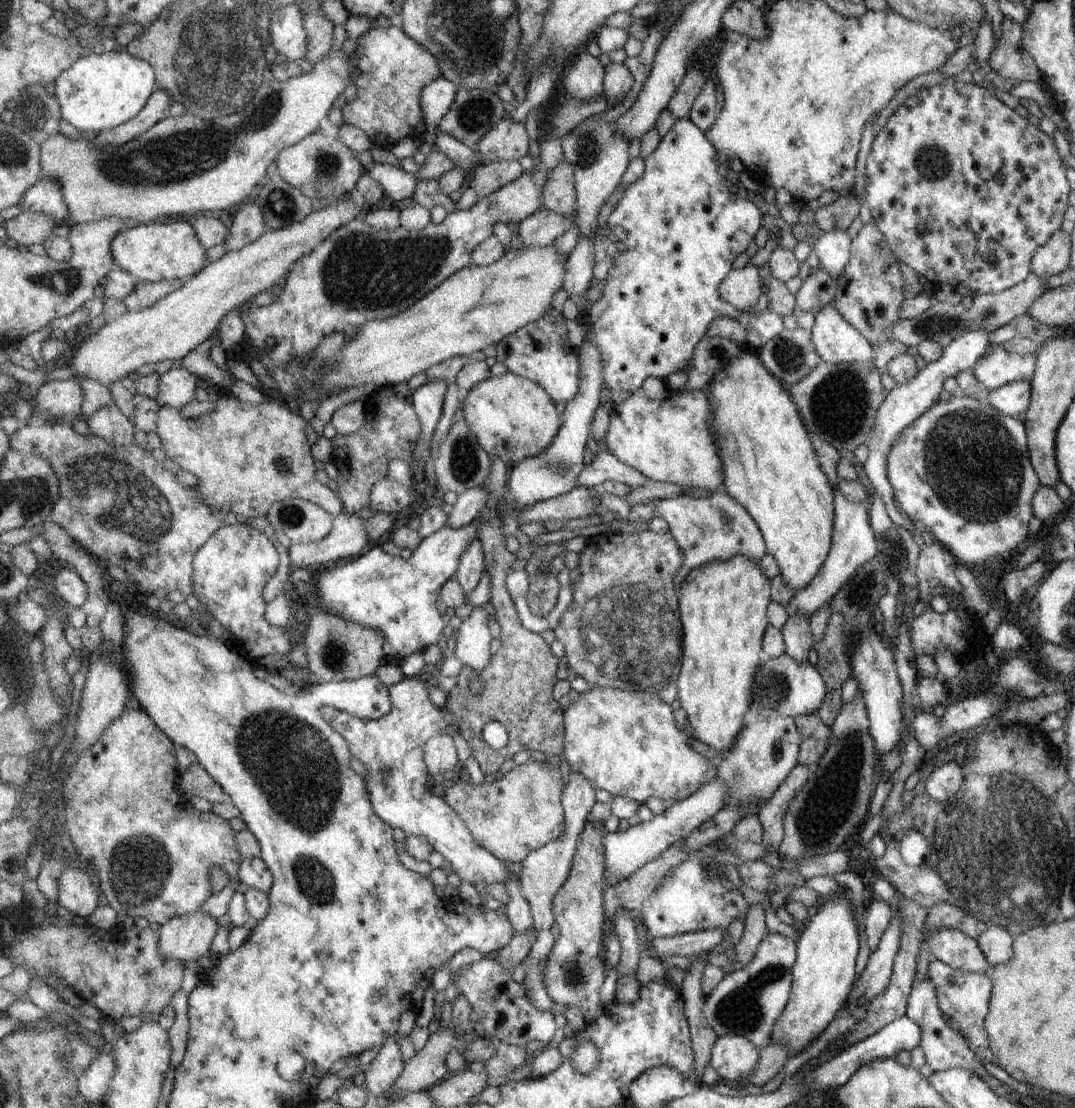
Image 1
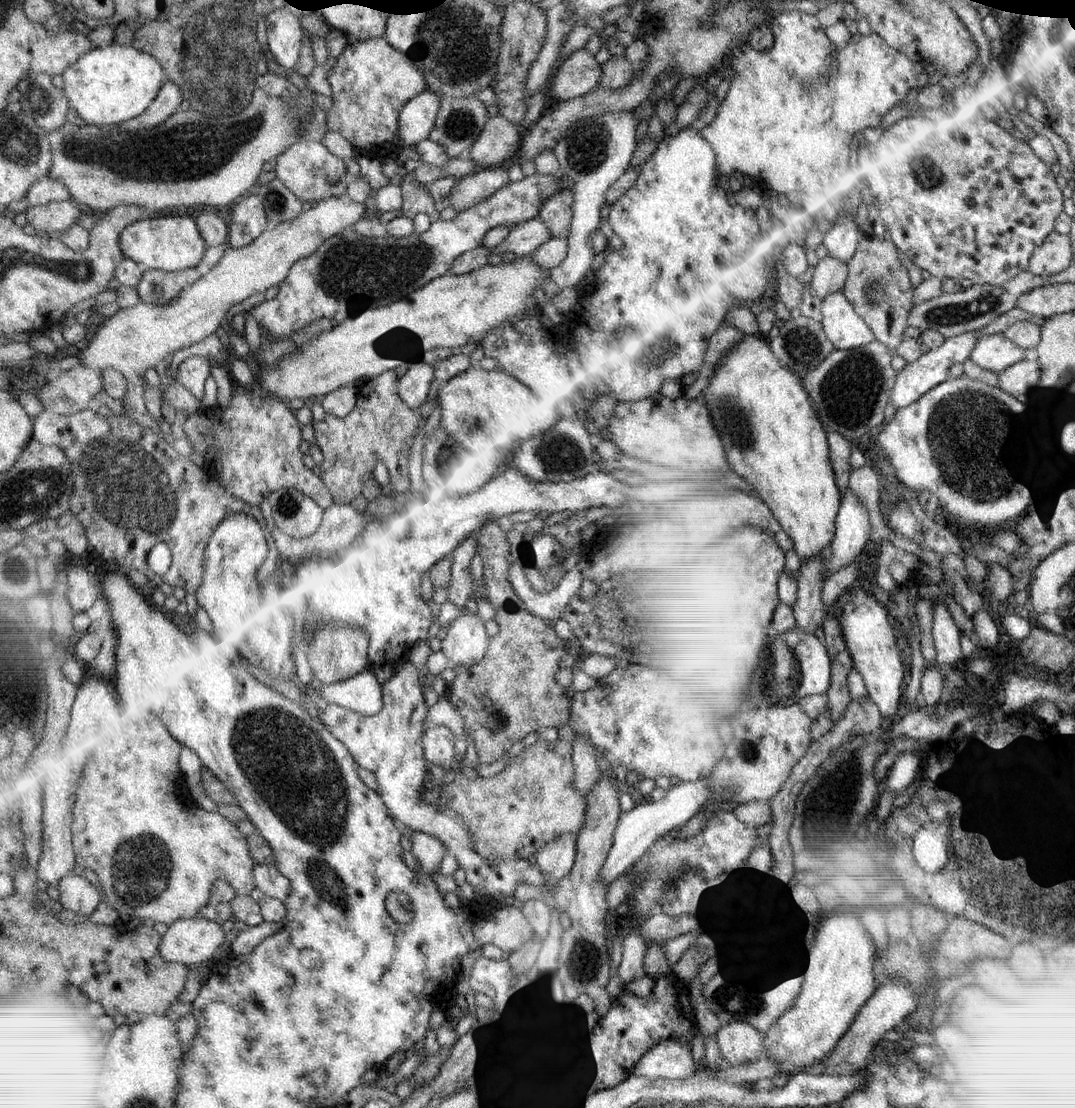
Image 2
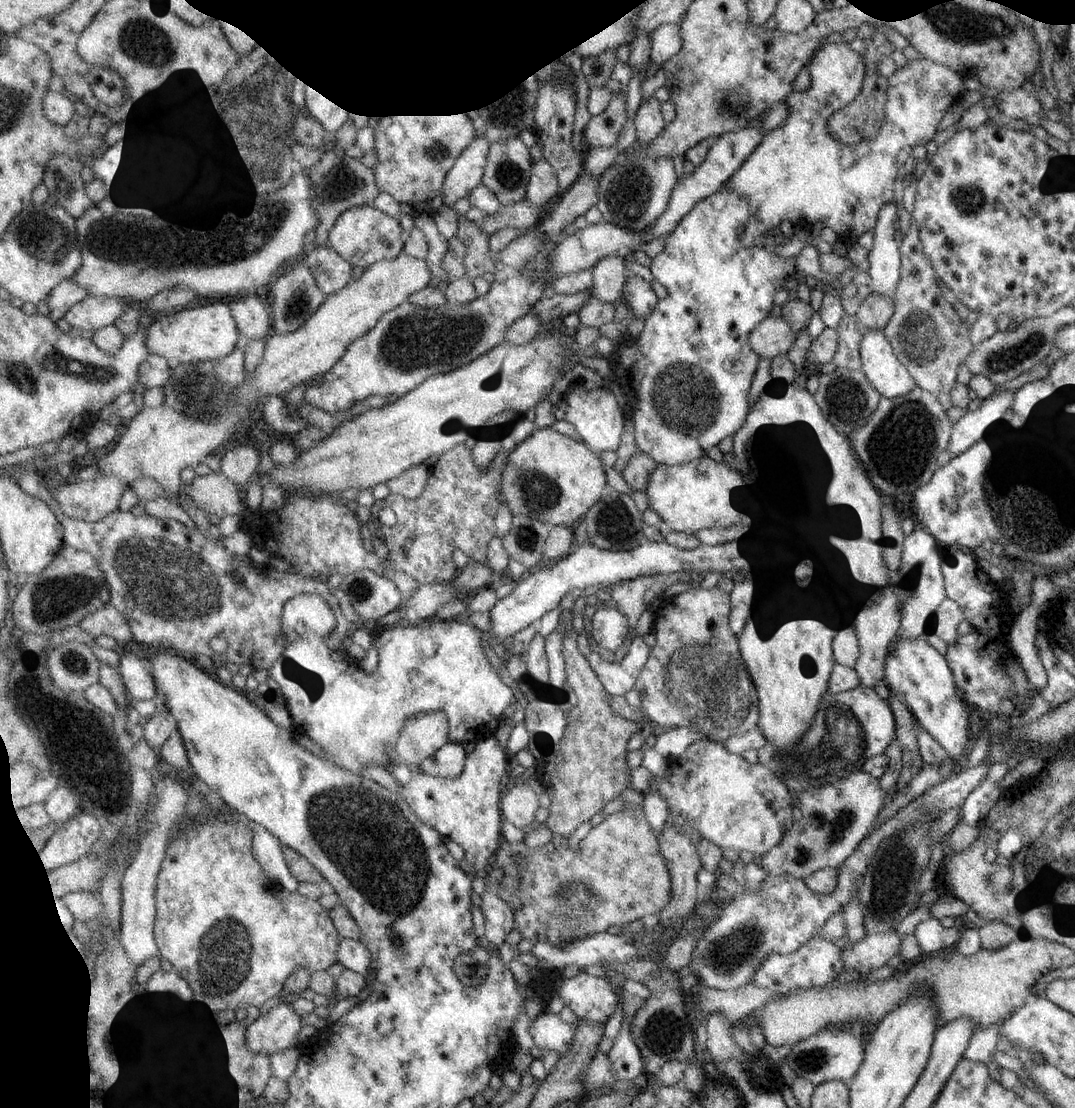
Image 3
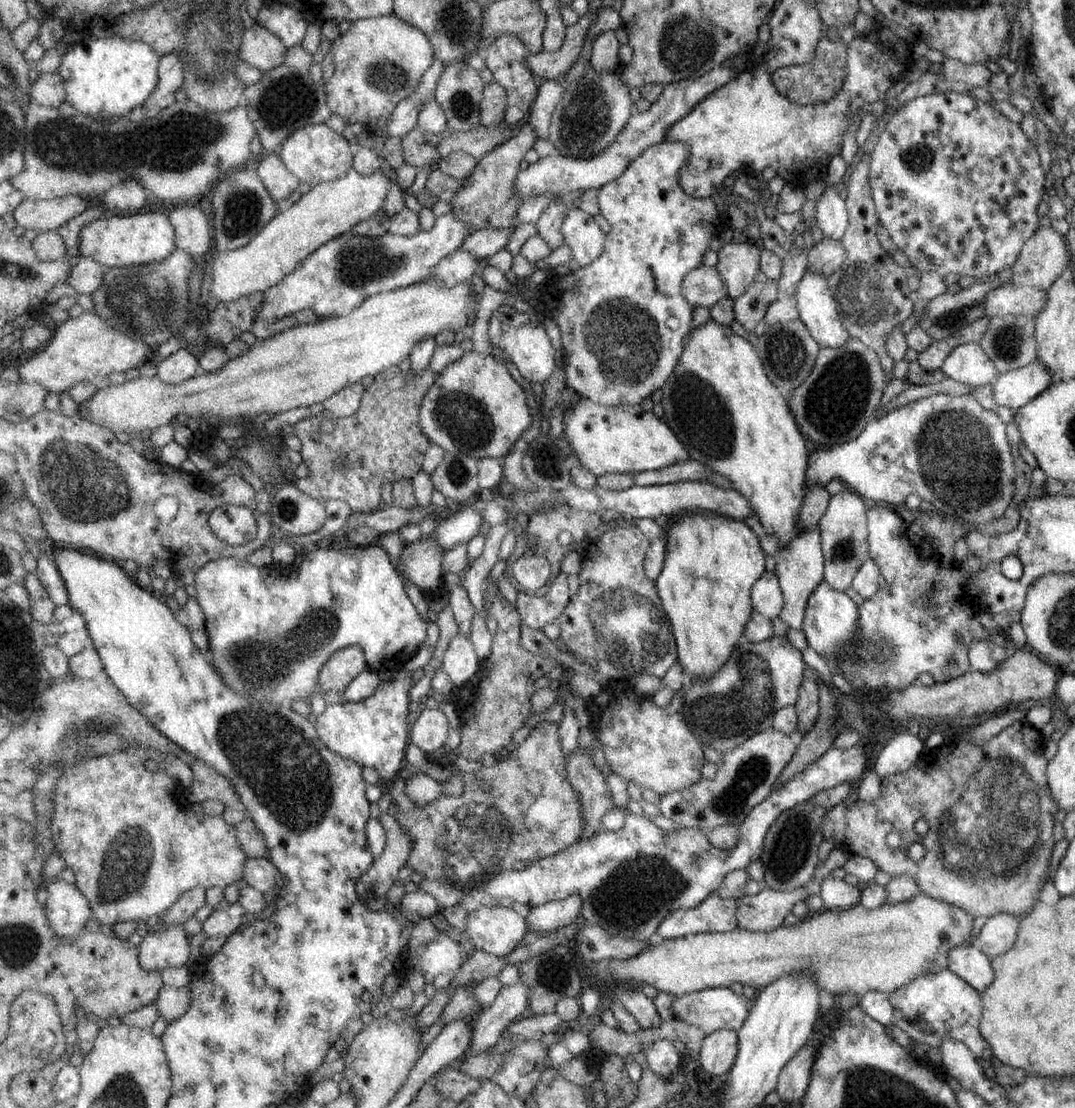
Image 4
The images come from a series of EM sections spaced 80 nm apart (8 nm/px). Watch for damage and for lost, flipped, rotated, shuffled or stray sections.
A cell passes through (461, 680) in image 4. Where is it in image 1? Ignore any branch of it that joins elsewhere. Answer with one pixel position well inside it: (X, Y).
(474, 648)

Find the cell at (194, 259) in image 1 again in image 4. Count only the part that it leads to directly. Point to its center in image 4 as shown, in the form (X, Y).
(117, 242)

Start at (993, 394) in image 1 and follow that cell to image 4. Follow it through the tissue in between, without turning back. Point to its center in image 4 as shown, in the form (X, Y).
(1013, 390)

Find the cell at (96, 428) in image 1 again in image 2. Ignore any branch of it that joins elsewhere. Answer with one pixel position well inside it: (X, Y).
(139, 338)

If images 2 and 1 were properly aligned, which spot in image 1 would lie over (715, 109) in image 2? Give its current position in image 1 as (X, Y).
(712, 106)

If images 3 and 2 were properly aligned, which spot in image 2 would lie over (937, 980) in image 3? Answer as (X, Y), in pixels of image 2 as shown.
(865, 945)

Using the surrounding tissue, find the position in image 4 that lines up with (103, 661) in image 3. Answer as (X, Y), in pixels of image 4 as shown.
(24, 563)

